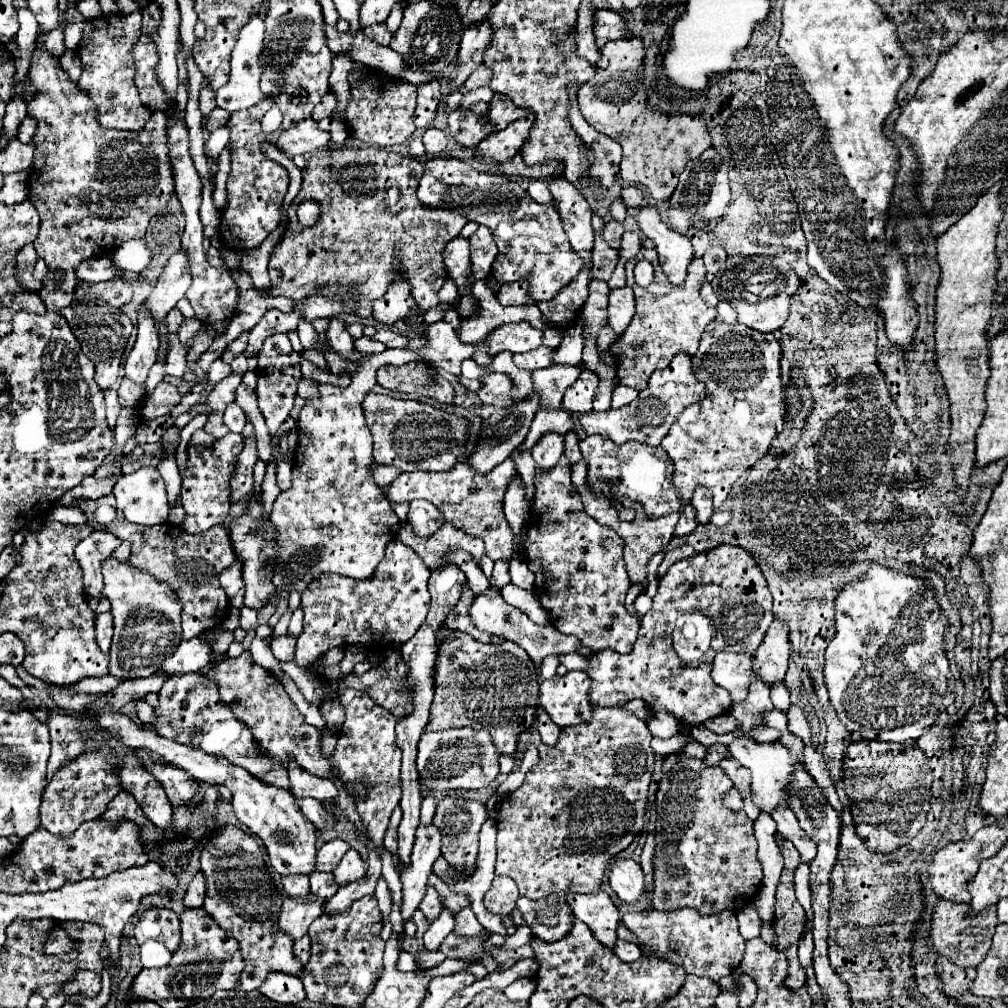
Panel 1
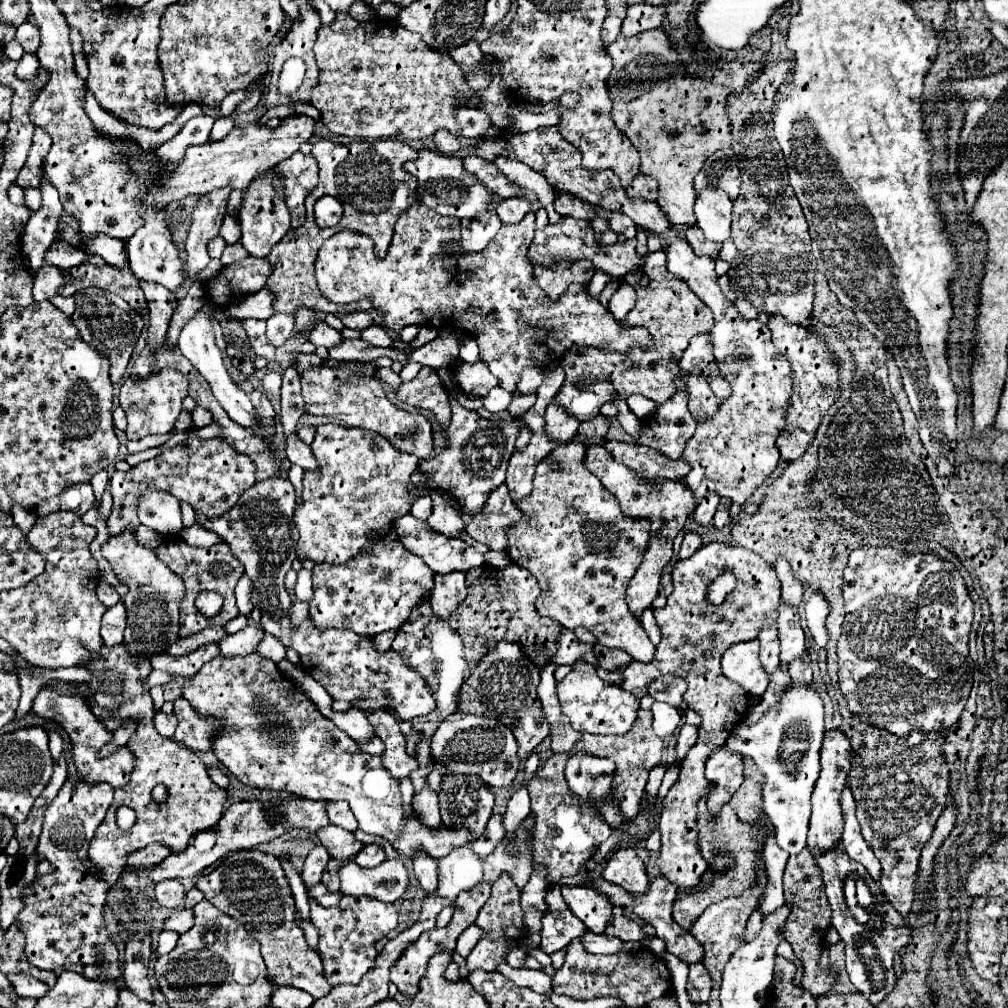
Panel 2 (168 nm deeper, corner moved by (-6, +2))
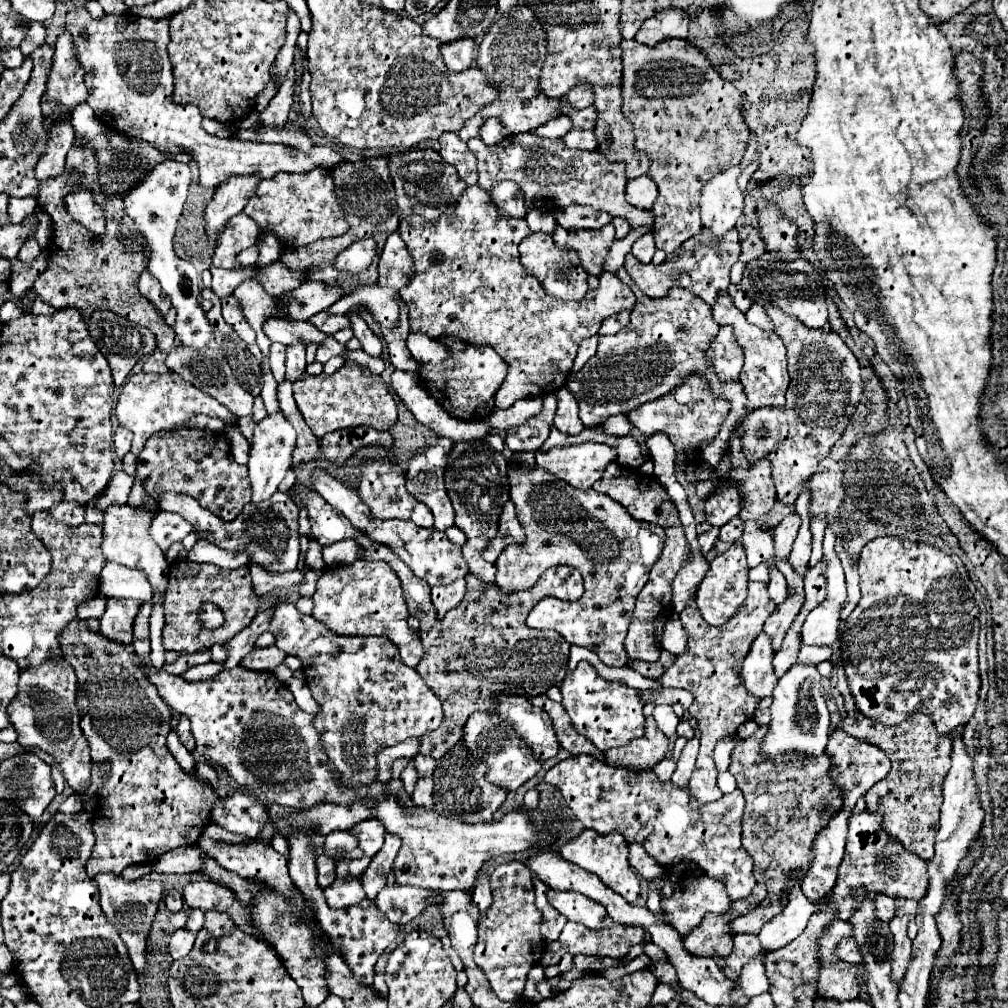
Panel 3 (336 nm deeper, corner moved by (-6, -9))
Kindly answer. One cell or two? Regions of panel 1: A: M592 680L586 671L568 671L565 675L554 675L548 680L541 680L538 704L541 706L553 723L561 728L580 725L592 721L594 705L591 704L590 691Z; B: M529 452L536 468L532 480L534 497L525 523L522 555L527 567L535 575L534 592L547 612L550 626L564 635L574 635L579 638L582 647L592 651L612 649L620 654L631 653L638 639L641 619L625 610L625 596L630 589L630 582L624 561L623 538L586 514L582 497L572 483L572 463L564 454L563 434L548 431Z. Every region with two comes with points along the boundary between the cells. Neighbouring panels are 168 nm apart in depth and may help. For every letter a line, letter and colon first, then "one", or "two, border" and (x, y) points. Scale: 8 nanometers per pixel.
A: one
B: two, border (563, 453), (555, 464), (549, 468), (536, 467)

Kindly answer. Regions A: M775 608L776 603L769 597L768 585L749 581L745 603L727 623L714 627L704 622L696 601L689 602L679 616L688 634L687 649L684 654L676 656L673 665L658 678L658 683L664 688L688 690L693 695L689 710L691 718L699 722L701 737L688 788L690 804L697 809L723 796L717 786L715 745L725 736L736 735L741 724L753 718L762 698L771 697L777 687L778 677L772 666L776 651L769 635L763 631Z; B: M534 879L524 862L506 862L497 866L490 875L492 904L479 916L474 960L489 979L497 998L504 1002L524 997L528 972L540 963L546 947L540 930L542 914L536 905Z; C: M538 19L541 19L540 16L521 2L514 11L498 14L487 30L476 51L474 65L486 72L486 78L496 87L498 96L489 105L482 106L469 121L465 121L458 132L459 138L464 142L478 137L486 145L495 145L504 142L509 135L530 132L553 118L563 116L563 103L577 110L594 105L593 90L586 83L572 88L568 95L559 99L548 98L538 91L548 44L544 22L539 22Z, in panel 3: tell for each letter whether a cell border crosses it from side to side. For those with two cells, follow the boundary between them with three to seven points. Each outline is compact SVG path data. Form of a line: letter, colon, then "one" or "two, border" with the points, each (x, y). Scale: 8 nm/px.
A: two, border (762, 631), (750, 644), (738, 671), (741, 684), (754, 696), (761, 698)
B: one
C: two, border (510, 134), (502, 122), (497, 117), (492, 116), (482, 124), (478, 136)

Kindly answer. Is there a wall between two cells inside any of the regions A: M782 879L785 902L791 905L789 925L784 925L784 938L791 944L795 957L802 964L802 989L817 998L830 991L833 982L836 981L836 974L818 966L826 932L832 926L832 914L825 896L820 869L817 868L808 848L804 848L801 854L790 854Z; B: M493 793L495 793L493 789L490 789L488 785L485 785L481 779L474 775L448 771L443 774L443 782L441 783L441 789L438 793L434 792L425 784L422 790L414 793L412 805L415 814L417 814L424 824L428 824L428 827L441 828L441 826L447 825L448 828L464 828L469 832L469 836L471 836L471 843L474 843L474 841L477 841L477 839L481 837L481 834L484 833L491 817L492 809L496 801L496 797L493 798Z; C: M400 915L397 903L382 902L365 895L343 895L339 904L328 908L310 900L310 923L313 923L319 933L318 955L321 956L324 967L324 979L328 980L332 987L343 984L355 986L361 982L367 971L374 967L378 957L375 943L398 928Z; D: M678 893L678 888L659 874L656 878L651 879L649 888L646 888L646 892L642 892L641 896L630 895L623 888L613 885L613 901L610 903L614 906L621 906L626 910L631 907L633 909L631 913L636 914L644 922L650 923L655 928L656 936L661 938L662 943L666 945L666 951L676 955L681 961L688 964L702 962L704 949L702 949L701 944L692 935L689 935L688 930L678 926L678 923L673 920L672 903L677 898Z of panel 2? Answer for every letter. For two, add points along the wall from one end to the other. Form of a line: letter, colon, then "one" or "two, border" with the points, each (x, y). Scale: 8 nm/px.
A: one
B: two, border (437, 793), (439, 813), (443, 824)
C: one
D: one

